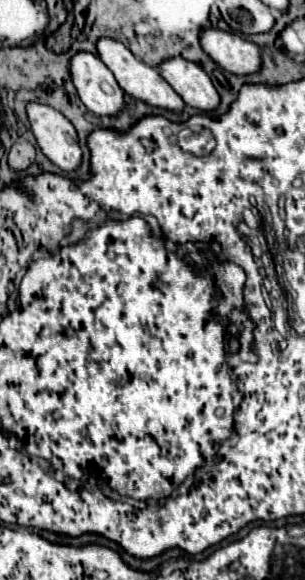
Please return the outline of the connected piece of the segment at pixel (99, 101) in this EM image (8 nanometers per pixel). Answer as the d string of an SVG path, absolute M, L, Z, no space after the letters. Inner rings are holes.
M75 52L69 60L69 74L81 102L97 116L121 112L123 90L109 68L91 52Z

